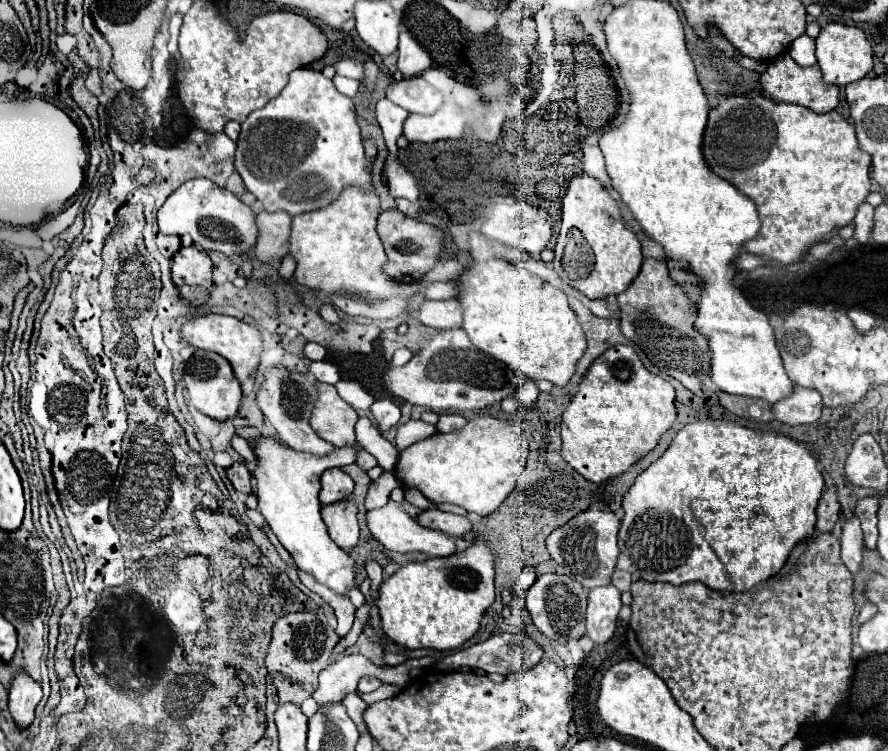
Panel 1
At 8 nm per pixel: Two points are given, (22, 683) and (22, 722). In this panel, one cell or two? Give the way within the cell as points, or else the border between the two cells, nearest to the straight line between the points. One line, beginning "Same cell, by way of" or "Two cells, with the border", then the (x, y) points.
Same cell, by way of (22, 703)

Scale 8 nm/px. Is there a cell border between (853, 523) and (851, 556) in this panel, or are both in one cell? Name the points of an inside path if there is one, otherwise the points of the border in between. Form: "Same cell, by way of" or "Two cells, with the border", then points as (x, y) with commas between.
Same cell, by way of (850, 540)

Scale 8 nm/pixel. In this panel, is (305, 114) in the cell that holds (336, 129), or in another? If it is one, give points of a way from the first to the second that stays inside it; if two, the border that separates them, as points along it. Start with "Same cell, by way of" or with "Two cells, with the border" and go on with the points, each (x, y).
Same cell, by way of (331, 132)

